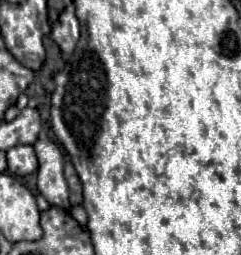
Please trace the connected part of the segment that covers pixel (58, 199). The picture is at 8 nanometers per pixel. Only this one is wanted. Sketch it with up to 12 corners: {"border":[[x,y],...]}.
{"border":[[35,142],[39,192],[69,212],[69,188],[59,148]]}

